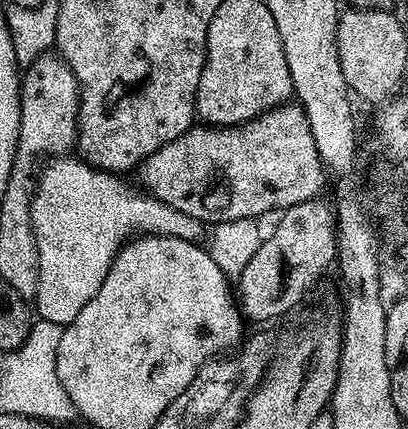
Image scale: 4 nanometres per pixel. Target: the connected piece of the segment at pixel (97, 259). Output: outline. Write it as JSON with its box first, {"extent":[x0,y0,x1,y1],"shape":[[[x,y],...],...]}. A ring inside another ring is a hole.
{"extent":[31,155,205,326],"shape":[[[66,155],[46,161],[45,167],[38,173],[35,197],[31,203],[31,221],[41,270],[33,308],[38,319],[62,326],[71,324],[73,318],[85,310],[89,298],[101,290],[101,282],[105,282],[105,274],[109,274],[111,263],[120,249],[118,243],[107,244],[114,238],[115,232],[127,237],[150,234],[196,242],[202,241],[205,236],[202,220],[173,210],[173,206],[148,196],[146,191],[134,192],[129,185],[119,181],[122,179],[113,178],[110,172],[71,159],[70,155]],[[95,184],[103,184],[103,192],[95,192]],[[106,200],[111,200],[111,212],[103,213]]]}

